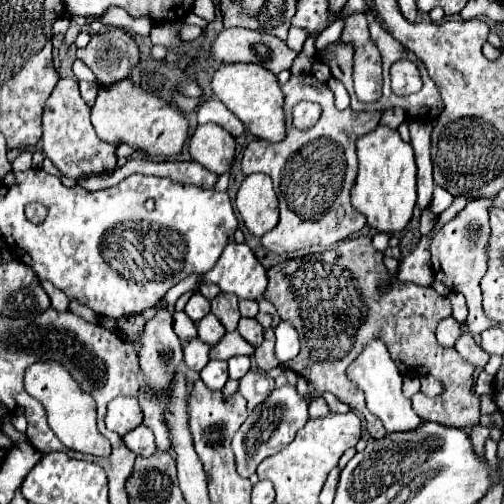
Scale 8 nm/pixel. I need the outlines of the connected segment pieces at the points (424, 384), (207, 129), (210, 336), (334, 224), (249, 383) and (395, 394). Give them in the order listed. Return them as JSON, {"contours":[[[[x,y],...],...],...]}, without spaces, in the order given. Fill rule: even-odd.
{"contours":[[[[426,375],[422,377],[420,391],[426,396],[435,397],[443,393],[444,385],[432,375]]],[[[214,123],[198,125],[188,141],[188,151],[192,159],[200,165],[206,165],[206,169],[218,175],[226,173],[232,165],[234,149],[234,137]]],[[[208,313],[208,315],[198,323],[198,337],[200,337],[204,343],[208,343],[208,345],[216,345],[216,343],[224,337],[224,333],[226,333],[224,325],[222,325],[212,313]]],[[[302,75],[302,77],[290,77],[288,83],[282,85],[284,91],[284,115],[286,115],[286,137],[278,143],[268,143],[266,139],[254,139],[248,143],[244,157],[242,157],[242,171],[244,175],[252,173],[266,173],[274,181],[274,189],[278,195],[280,203],[280,221],[278,225],[266,233],[260,241],[266,249],[278,253],[278,255],[288,255],[292,251],[300,251],[306,247],[324,247],[328,249],[330,245],[350,237],[352,233],[360,231],[366,225],[366,217],[358,213],[358,209],[352,207],[350,203],[350,189],[354,187],[354,179],[358,173],[358,159],[356,159],[356,139],[358,135],[364,135],[366,131],[372,131],[378,121],[380,121],[380,111],[374,111],[372,115],[366,113],[356,113],[350,107],[344,111],[338,111],[334,107],[334,93],[326,87],[326,83],[318,81],[314,75]],[[298,101],[314,101],[320,103],[322,107],[322,117],[320,121],[308,129],[308,131],[298,131],[292,127],[292,107]]],[[[246,373],[240,379],[238,391],[248,401],[248,411],[254,411],[256,405],[260,405],[274,389],[274,379],[270,379],[264,373]]],[[[376,339],[364,347],[364,351],[358,355],[358,359],[348,367],[348,379],[354,381],[366,395],[366,405],[370,413],[378,415],[386,427],[388,433],[402,433],[402,431],[414,431],[418,425],[424,423],[422,417],[418,417],[412,409],[412,401],[402,395],[402,377],[394,361],[390,359],[386,345]]]]}

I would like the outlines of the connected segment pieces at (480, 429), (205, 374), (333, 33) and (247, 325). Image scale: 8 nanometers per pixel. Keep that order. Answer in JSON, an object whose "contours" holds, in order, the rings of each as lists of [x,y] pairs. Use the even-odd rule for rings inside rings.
{"contours":[[[[476,425],[476,427],[466,429],[466,431],[468,431],[470,441],[474,443],[474,451],[478,451],[478,453],[480,453],[480,457],[484,457],[484,443],[486,443],[486,439],[490,436],[490,427]]],[[[208,361],[208,365],[202,369],[200,379],[204,385],[212,391],[220,391],[224,383],[228,381],[228,365],[226,361]]],[[[344,17],[338,18],[332,25],[328,26],[316,39],[315,48],[319,52],[326,48],[329,44],[340,38],[344,27]]],[[[242,317],[240,319],[240,323],[238,323],[238,333],[250,343],[250,345],[260,345],[262,343],[262,333],[264,333],[264,329],[262,329],[262,325],[256,321],[256,319],[246,319],[246,317]]]]}

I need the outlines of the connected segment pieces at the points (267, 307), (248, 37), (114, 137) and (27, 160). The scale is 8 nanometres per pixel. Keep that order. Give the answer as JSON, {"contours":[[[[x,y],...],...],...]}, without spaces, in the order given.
{"contours":[[[[261,298],[260,300],[258,300],[258,305],[259,305],[259,312],[269,314],[272,316],[273,322],[271,327],[275,328],[280,322],[280,317],[274,305],[272,305],[272,303],[270,303],[268,300],[264,298]]],[[[224,29],[214,45],[212,53],[224,63],[258,63],[268,71],[278,75],[284,69],[290,69],[298,53],[288,49],[286,41],[250,29]]],[[[82,61],[74,63],[74,73],[78,73],[78,79],[84,79],[98,87],[96,103],[92,105],[92,125],[100,139],[118,145],[128,143],[148,155],[180,153],[182,145],[188,139],[188,121],[184,113],[180,113],[172,103],[166,103],[160,97],[142,91],[140,85],[134,85],[128,79],[114,85],[98,85],[98,79]]],[[[24,149],[24,151],[14,159],[12,169],[14,169],[14,171],[26,171],[26,169],[30,169],[30,165],[32,165],[32,151],[30,151],[30,149]]]]}

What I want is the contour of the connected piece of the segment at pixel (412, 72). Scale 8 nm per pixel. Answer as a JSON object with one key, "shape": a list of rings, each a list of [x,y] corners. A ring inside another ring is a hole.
{"shape":[[[400,59],[390,67],[390,79],[392,79],[392,91],[396,95],[410,95],[420,91],[422,79],[420,71],[414,61],[410,59]]]}

